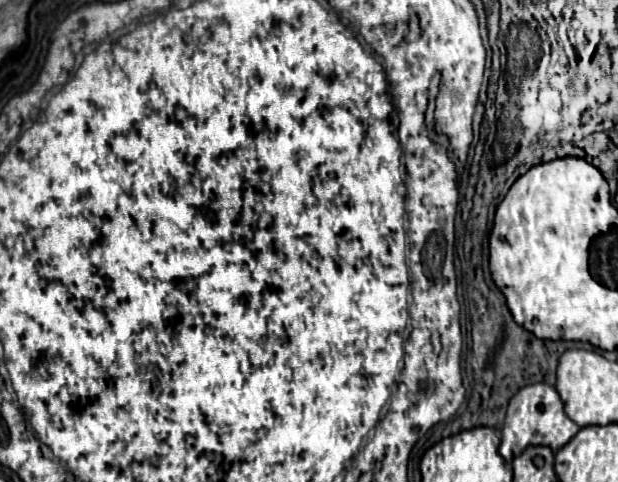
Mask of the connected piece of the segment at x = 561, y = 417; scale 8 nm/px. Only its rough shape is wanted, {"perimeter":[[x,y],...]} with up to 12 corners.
{"perimeter":[[549,384],[521,388],[507,406],[501,454],[559,450],[579,432]]}

